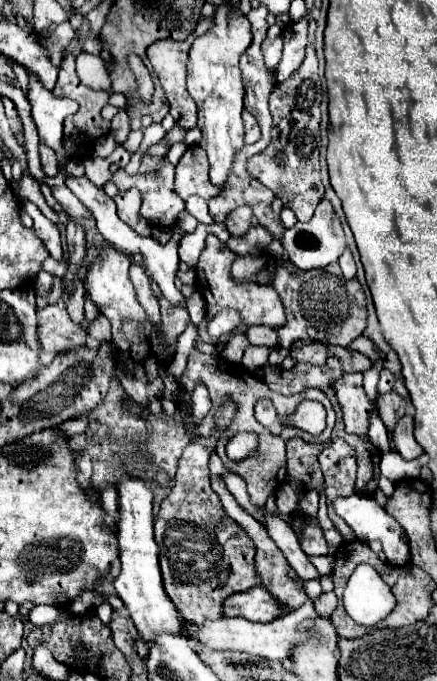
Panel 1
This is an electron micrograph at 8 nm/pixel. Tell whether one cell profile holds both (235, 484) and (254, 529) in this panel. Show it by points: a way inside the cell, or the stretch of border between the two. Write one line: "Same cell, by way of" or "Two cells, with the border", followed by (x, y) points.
Two cells, with the border (221, 476), (227, 489), (234, 495), (239, 505), (249, 515), (252, 515), (252, 517), (264, 525)

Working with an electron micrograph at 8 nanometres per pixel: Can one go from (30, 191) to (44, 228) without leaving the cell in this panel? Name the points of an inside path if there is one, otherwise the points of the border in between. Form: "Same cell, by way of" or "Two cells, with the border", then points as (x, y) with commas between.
Two cells, with the border (22, 202), (30, 201), (34, 203), (44, 216), (46, 216), (49, 220), (51, 220), (53, 223), (57, 225)

